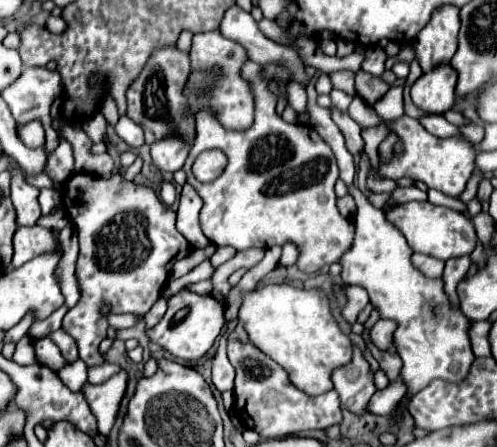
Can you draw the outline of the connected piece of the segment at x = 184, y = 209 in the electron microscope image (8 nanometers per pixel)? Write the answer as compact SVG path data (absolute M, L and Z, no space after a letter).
M185 183L183 189L181 189L181 195L179 195L177 227L187 239L191 239L193 247L203 249L203 247L209 245L209 239L201 233L199 209L201 209L201 199L199 199L197 191L189 183Z

